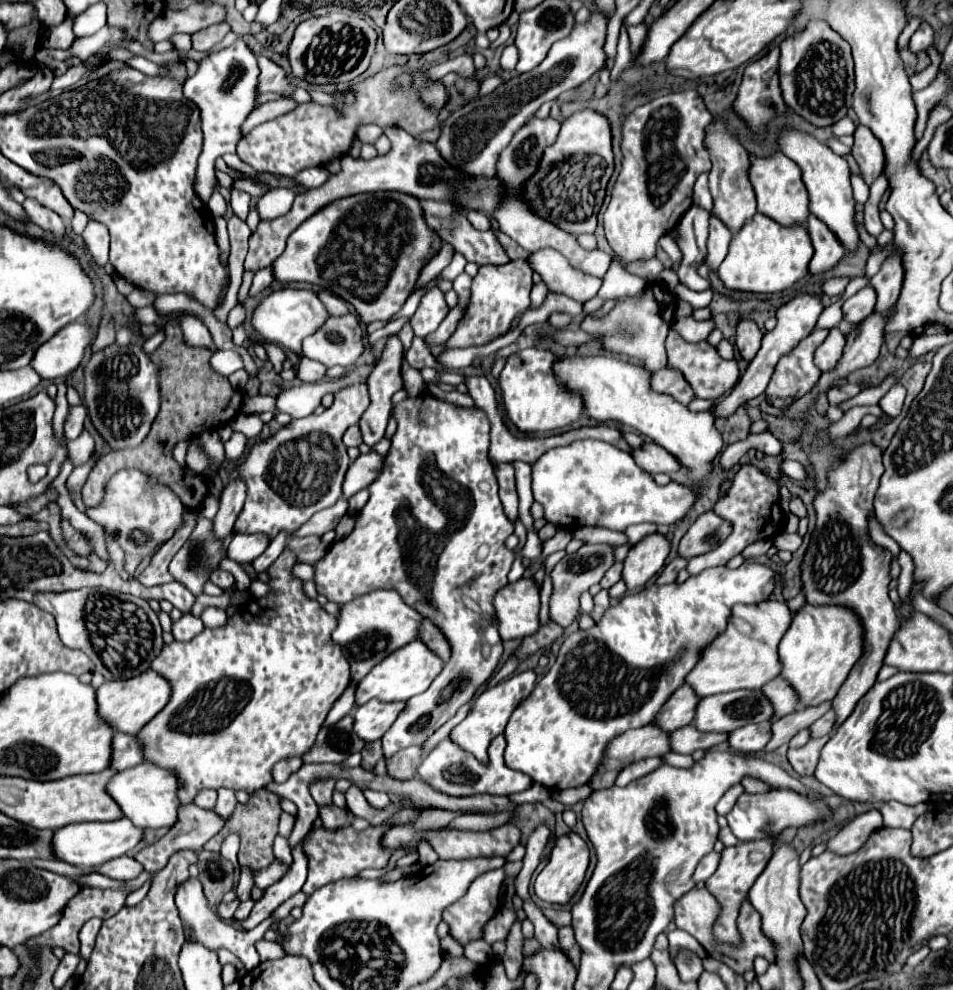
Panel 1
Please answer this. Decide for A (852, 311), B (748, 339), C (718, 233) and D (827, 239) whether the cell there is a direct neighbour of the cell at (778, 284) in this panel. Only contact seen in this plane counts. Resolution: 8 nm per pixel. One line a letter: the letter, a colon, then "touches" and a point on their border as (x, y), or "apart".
A: apart
B: apart
C: touches (726, 253)
D: touches (812, 247)

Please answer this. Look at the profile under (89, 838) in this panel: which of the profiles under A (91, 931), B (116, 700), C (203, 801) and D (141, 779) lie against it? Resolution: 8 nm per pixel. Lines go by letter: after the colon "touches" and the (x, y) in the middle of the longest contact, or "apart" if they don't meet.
A: apart
B: apart
C: apart
D: touches (134, 823)

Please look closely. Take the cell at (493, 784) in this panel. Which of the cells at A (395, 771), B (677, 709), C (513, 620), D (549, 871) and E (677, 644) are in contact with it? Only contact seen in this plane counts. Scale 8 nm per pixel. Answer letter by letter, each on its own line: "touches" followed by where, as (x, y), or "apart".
A: touches (419, 765)
B: apart
C: apart
D: apart
E: touches (512, 767)

